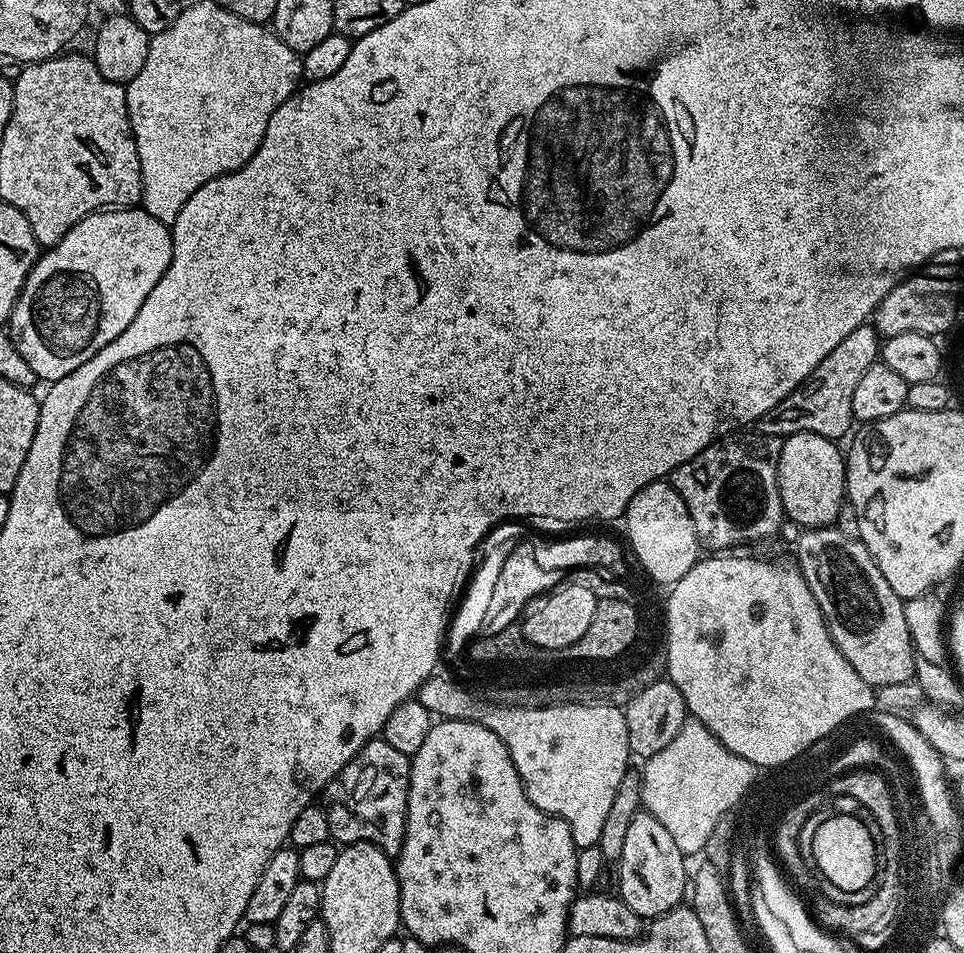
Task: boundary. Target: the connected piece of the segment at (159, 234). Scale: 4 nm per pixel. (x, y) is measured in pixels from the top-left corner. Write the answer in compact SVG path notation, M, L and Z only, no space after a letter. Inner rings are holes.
M143 206L91 212L86 218L79 220L54 247L47 249L30 270L30 274L22 286L22 294L6 322L8 335L11 336L14 346L18 346L18 354L22 354L22 358L26 358L26 362L30 365L30 370L34 370L37 381L51 382L66 378L66 374L78 370L78 366L82 366L82 362L90 362L90 358L94 358L94 354L98 354L98 350L102 350L102 346L114 342L114 338L118 338L118 334L122 334L122 330L126 330L126 326L130 326L130 322L134 322L134 314L138 314L138 310L142 310L142 302L146 302L150 290L154 290L154 286L158 286L158 278L162 278L162 274L166 274L166 266L170 266L171 257L172 233L169 225L158 222L158 218L150 218L150 214L146 214Z

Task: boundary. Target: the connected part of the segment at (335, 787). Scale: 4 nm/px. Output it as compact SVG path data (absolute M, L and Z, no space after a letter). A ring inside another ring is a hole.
M383 738L369 740L366 746L328 783L322 793L322 807L330 822L330 837L337 845L369 840L388 856L400 855L408 817L408 783L412 765Z

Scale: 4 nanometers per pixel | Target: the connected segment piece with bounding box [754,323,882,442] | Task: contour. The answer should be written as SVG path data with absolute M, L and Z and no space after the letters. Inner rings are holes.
M871 323L858 326L858 330L851 332L843 342L833 344L830 354L826 354L826 358L822 358L822 362L818 362L818 366L812 369L810 378L801 380L793 387L789 396L782 398L782 402L774 406L774 410L756 421L755 431L781 438L809 432L822 434L822 438L837 442L843 441L843 436L847 437L854 428L854 389L862 374L866 374L870 366L877 364L881 343L881 335Z

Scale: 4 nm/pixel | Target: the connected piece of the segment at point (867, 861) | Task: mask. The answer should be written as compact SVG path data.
M832 814L829 820L821 819L818 830L812 836L810 856L815 871L819 875L821 872L840 892L862 891L868 883L873 883L878 872L878 844L873 829L852 815L856 814Z

